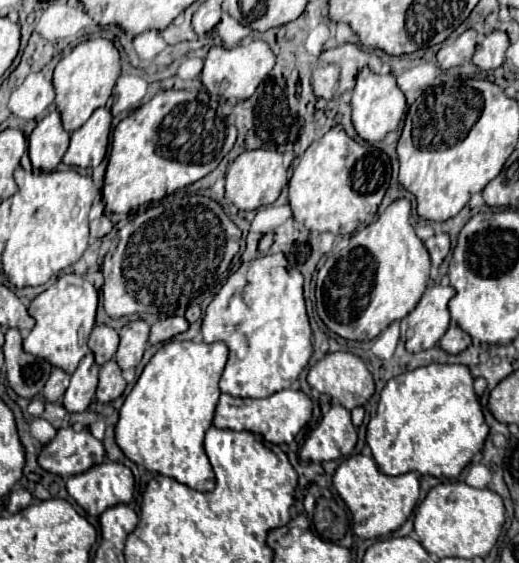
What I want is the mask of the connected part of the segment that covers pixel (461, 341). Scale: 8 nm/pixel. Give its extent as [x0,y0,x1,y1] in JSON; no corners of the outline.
[439,323,471,353]

